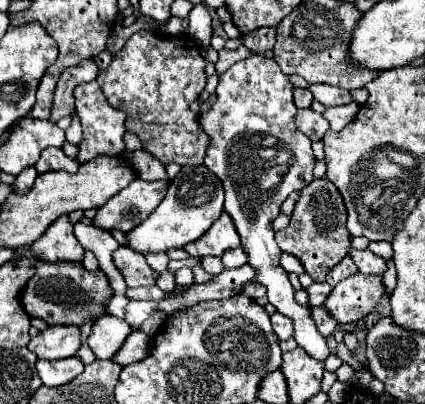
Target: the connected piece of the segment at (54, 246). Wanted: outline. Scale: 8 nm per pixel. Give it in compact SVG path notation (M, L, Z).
M61 215L57 221L53 221L47 233L43 233L39 241L31 245L31 251L37 253L39 259L53 263L83 259L83 247L73 233L73 223L69 221L69 215Z

